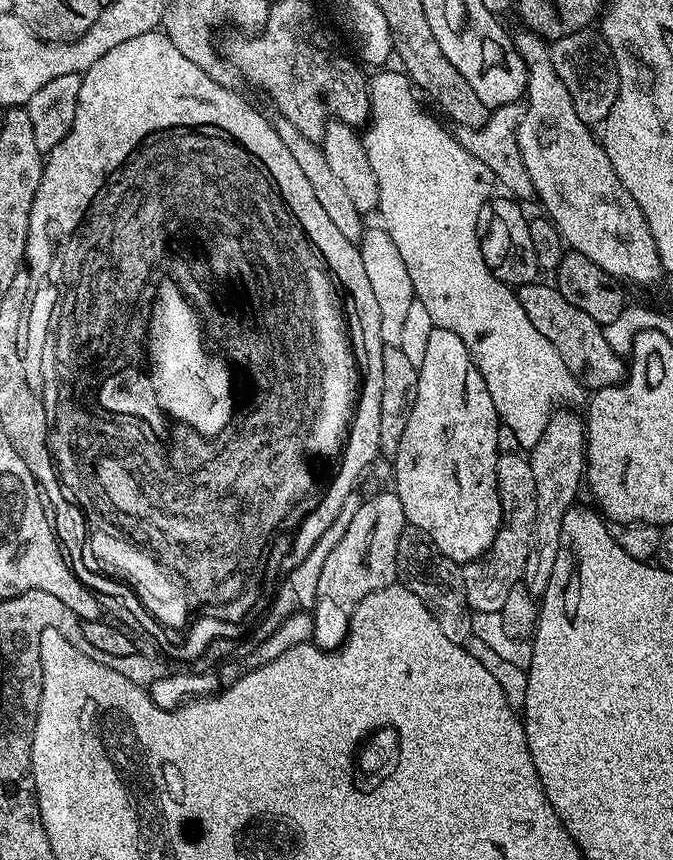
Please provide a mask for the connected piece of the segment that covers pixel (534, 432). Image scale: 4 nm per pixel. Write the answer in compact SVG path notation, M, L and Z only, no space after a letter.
M388 70L377 71L380 73L376 77L374 75L371 77L370 95L372 97L372 115L370 117L370 123L362 132L366 158L370 158L370 167L374 169L374 178L378 178L378 190L380 191L378 216L384 219L382 221L382 227L384 231L390 234L394 246L398 246L398 254L402 254L402 262L406 262L406 270L410 274L410 282L412 283L415 299L420 300L422 306L426 306L426 310L430 313L430 318L435 327L441 328L442 330L454 330L454 334L458 334L458 338L462 338L462 342L466 342L466 346L470 350L470 358L478 366L478 370L486 382L486 390L490 390L490 398L494 402L494 410L500 416L501 425L507 431L508 428L512 431L512 436L521 444L521 446L519 445L521 449L531 450L538 440L542 438L542 434L552 418L554 409L560 405L572 406L570 404L579 398L580 392L582 393L582 385L574 378L574 374L570 374L566 362L562 362L562 358L558 354L556 347L546 338L542 338L542 334L538 334L538 330L534 330L534 322L530 322L530 318L526 318L526 310L522 310L515 291L509 285L503 284L501 280L496 280L492 277L492 272L488 269L486 262L482 258L479 234L480 215L482 214L482 206L486 201L493 199L494 191L492 192L492 187L496 188L498 184L490 167L480 162L474 154L468 152L467 147L461 141L459 144L434 117L427 116L424 113L423 106L416 101L417 93L414 91L414 85L403 71L384 71Z

